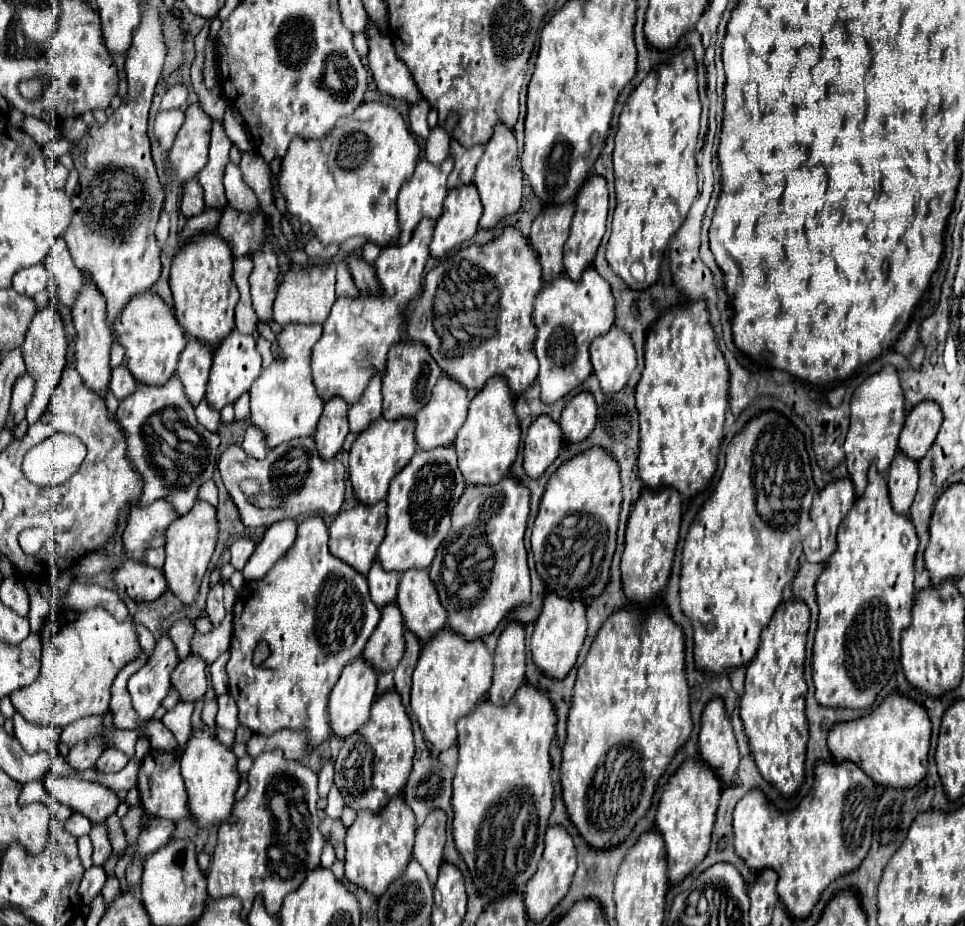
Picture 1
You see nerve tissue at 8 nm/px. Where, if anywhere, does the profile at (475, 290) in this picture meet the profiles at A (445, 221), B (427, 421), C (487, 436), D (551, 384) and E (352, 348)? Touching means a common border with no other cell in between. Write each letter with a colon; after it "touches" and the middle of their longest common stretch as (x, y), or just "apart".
A: touches (455, 249)
B: touches (457, 381)
C: touches (504, 379)
D: touches (535, 333)
E: touches (409, 306)

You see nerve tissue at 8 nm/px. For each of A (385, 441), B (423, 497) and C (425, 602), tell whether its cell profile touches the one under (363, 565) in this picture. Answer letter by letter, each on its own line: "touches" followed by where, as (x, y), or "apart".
A: touches (371, 504)
B: touches (385, 529)
C: apart

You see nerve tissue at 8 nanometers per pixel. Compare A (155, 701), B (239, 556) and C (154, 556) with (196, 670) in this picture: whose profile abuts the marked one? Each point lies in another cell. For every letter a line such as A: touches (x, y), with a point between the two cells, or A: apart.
A: touches (172, 673)
B: apart
C: apart

